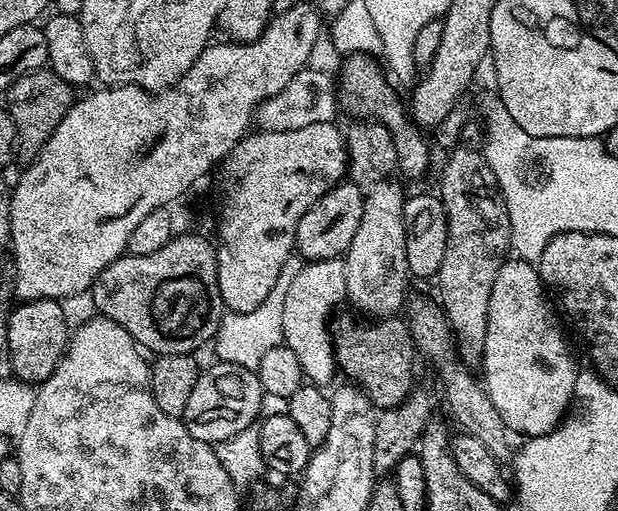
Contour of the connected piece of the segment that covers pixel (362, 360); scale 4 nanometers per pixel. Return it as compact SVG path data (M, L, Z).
M353 312L341 313L332 321L334 363L349 384L357 385L362 377L416 377L414 340L401 316L363 319Z

